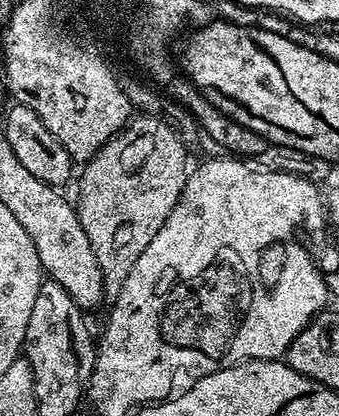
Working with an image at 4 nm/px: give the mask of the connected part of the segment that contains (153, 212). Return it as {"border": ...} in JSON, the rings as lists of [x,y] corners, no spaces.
{"border":[[[141,112],[138,118],[137,115],[130,117],[100,154],[80,167],[76,179],[79,224],[83,224],[83,232],[87,232],[87,240],[91,240],[95,248],[95,260],[99,260],[105,292],[109,296],[116,296],[119,288],[123,288],[127,272],[135,268],[135,260],[143,256],[159,228],[167,224],[167,216],[171,216],[185,187],[186,143],[176,129],[173,131],[153,114]]]}

